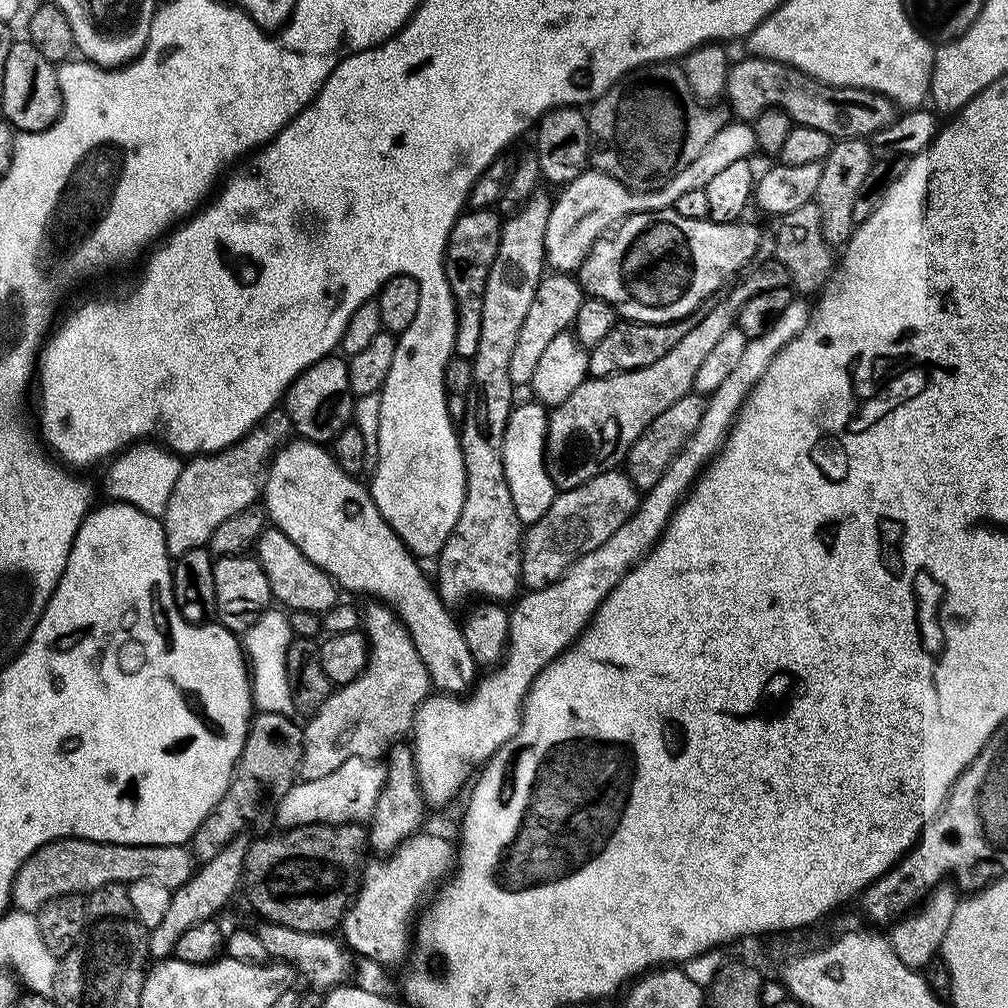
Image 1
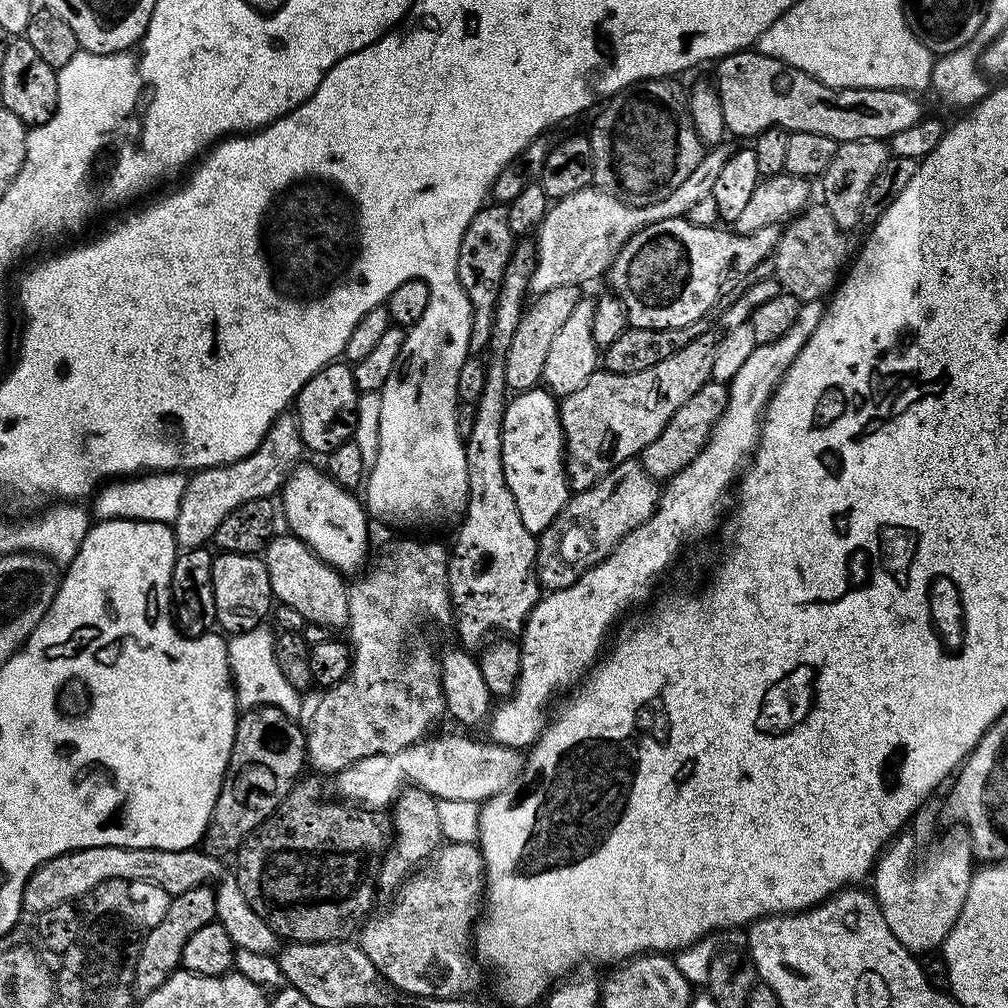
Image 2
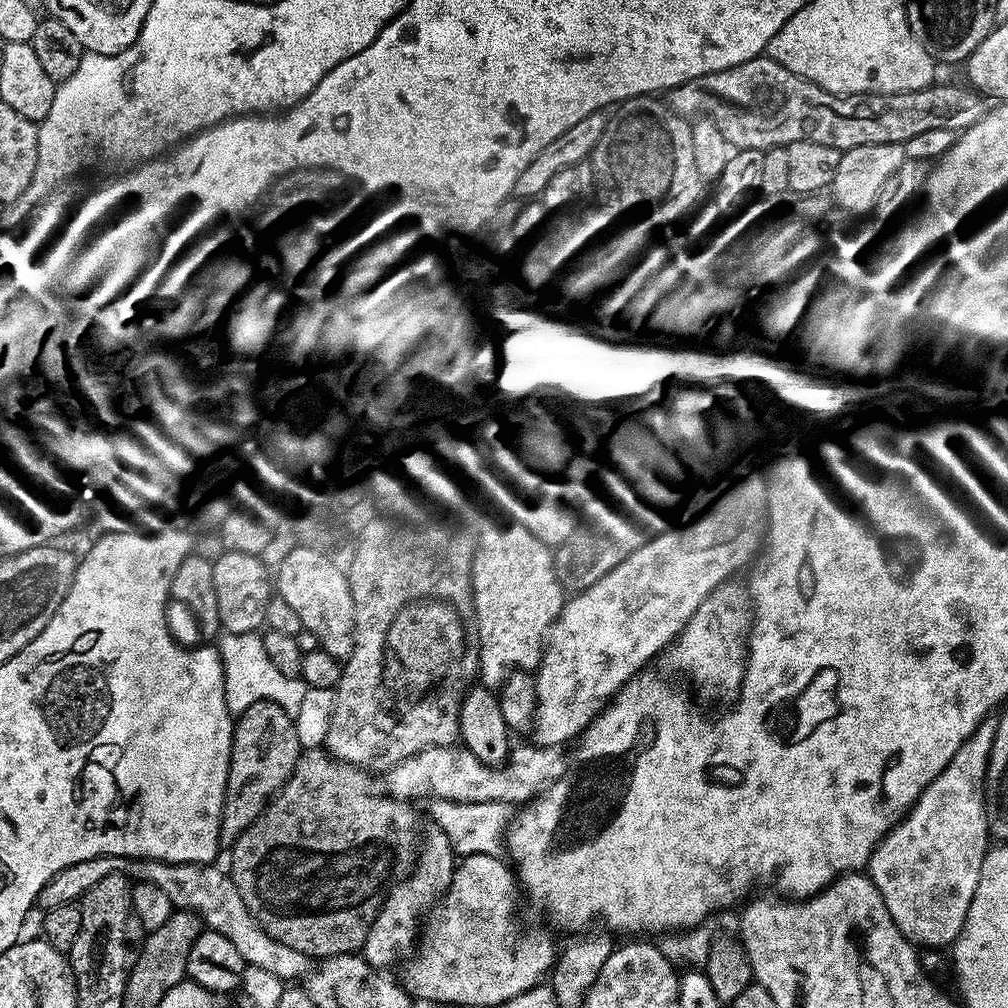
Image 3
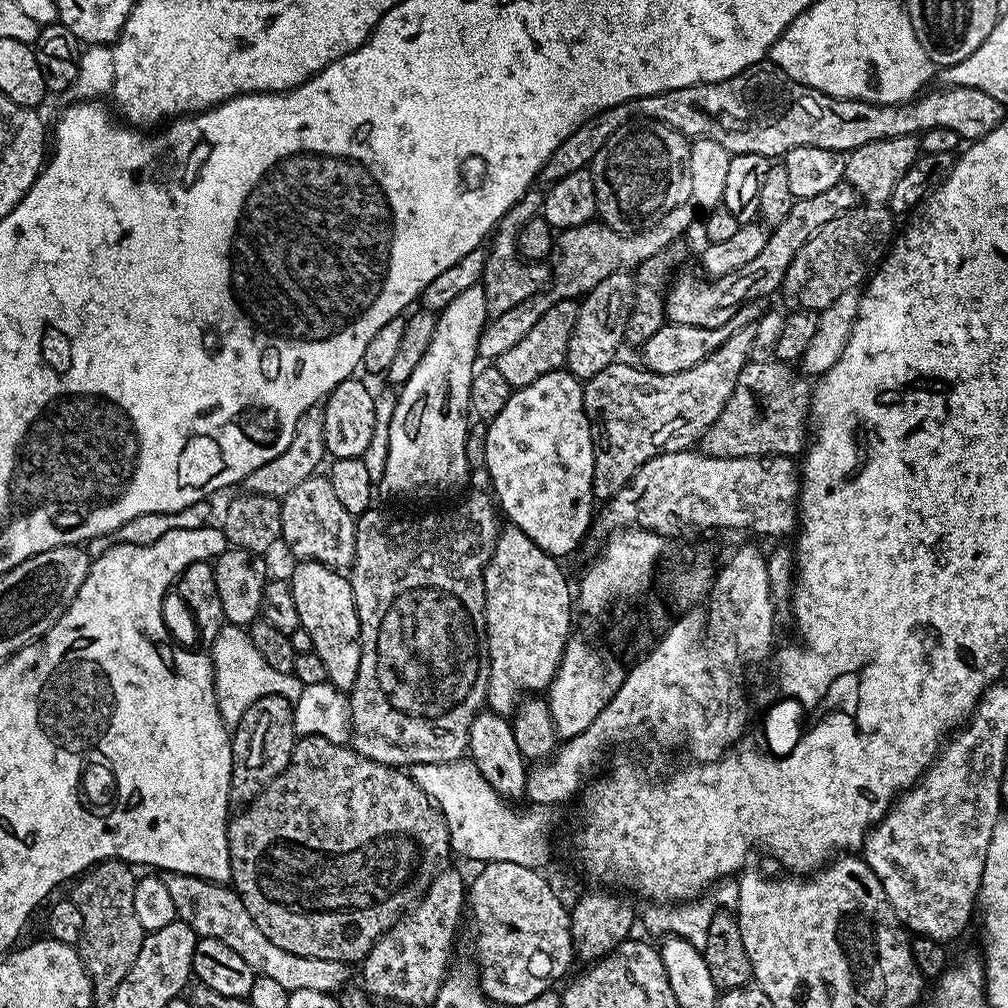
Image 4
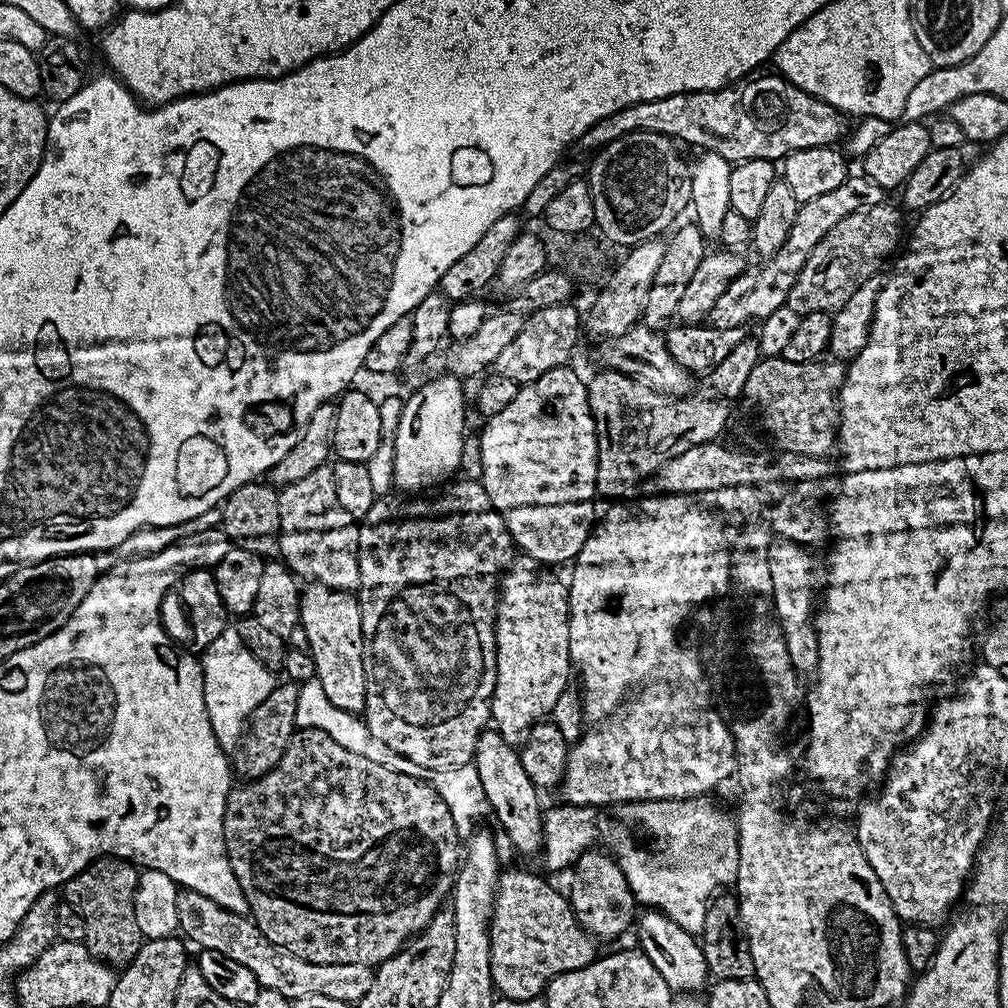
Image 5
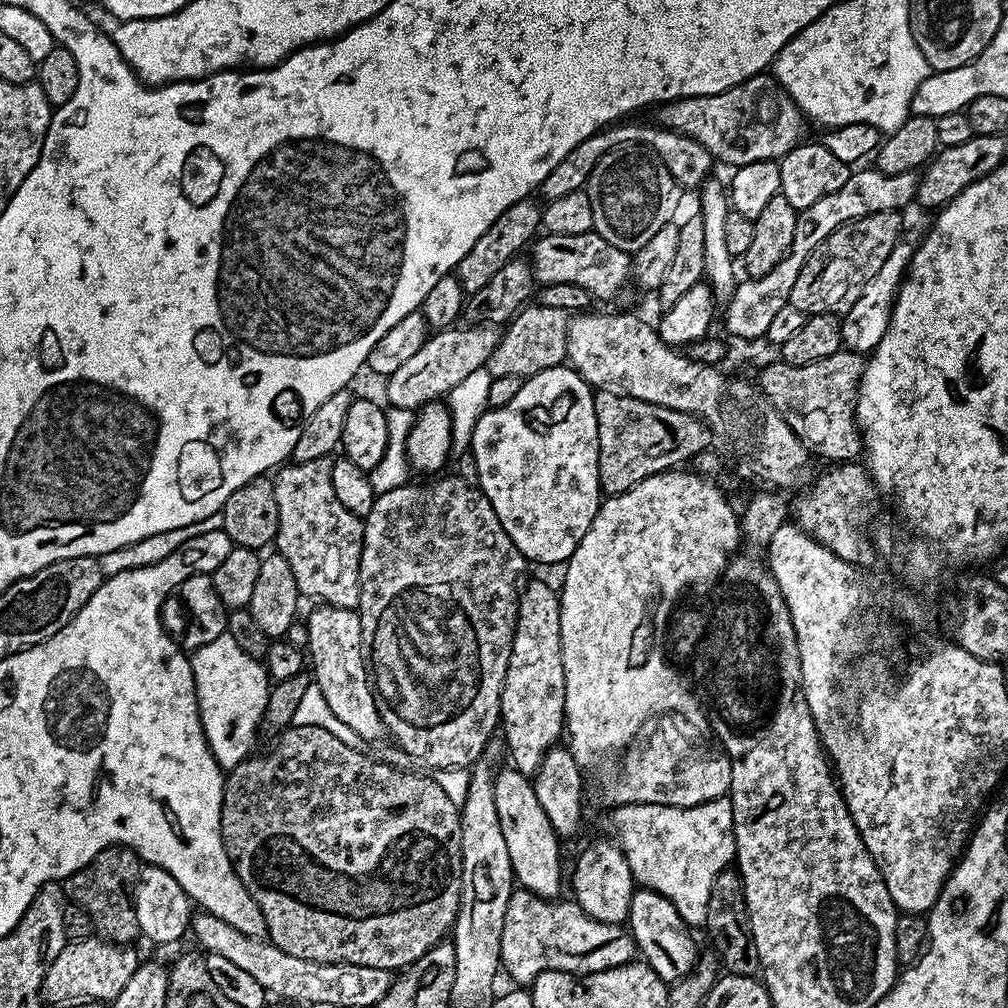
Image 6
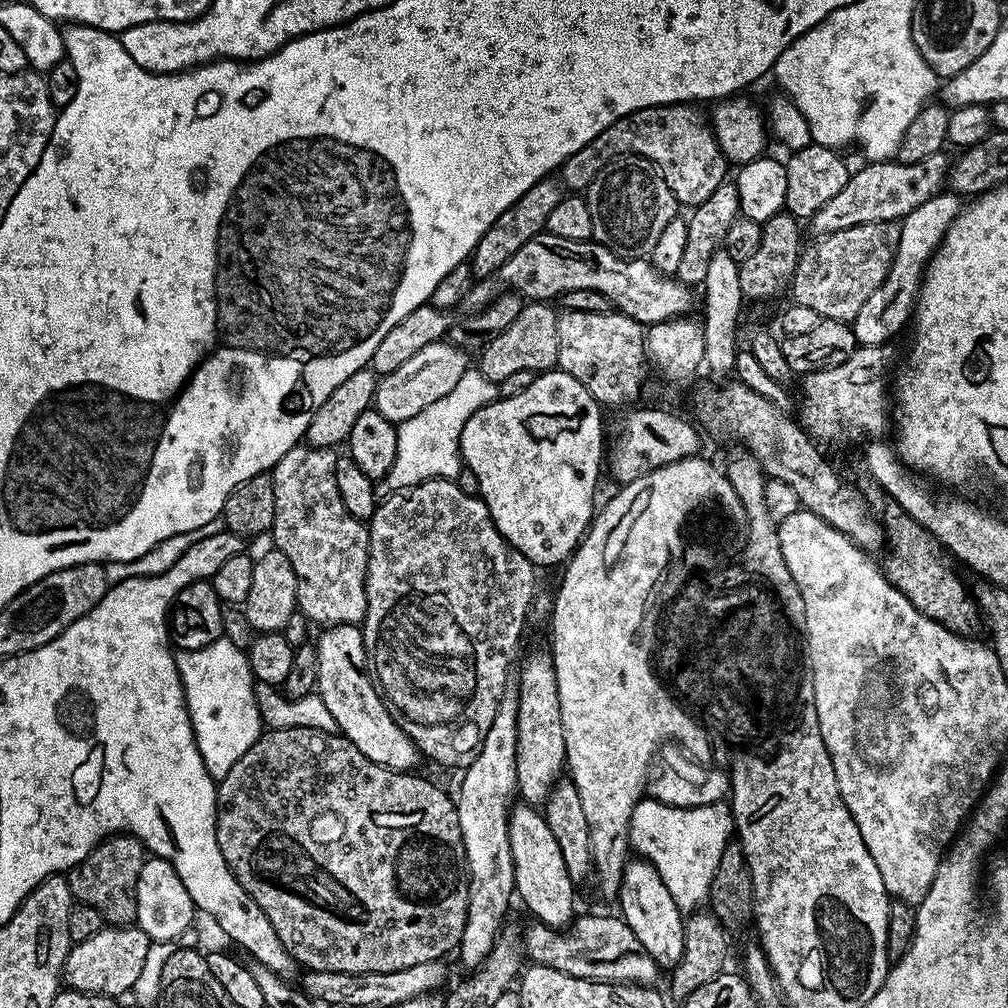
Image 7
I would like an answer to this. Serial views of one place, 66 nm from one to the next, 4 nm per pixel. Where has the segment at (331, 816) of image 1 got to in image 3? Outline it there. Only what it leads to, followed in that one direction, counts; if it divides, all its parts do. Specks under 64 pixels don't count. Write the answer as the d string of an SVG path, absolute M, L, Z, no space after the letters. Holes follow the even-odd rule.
M462 744L440 745L420 751L391 765L384 776L383 791L397 800L426 798L458 801L460 804L505 802L512 806L529 803L549 788L563 774L566 758L559 745L516 745L509 751L502 767L482 763Z

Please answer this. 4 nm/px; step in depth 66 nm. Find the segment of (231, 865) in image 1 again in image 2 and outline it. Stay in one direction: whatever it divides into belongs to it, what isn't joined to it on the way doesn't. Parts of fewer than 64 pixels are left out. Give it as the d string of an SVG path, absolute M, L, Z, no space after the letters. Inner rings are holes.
M205 886L186 890L186 894L171 897L167 907L166 918L157 925L149 927L143 933L138 954L138 966L134 970L134 991L137 997L149 996L166 978L180 968L182 949L186 941L194 935L201 926L216 920L216 893L211 887Z

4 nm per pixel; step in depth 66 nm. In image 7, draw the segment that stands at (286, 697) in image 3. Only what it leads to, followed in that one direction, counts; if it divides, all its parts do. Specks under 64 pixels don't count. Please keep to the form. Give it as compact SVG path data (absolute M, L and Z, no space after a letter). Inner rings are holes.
M223 638L202 646L202 650L177 651L175 658L196 745L206 770L218 782L262 735L260 704L256 701L258 681L250 670L247 651Z

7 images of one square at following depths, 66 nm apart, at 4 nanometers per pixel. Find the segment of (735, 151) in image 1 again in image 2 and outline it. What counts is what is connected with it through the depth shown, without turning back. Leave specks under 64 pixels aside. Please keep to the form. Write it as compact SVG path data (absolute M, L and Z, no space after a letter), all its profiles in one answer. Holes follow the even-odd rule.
M716 146L705 151L703 158L698 162L694 174L678 186L678 190L670 190L670 194L661 196L651 202L644 202L637 206L635 203L623 204L619 195L611 196L608 192L599 192L596 186L589 186L570 194L566 198L555 201L545 214L538 231L534 236L534 247L536 249L536 268L532 272L533 293L539 294L549 292L558 286L584 286L587 280L596 280L607 273L612 260L620 252L620 247L629 240L640 228L650 226L654 222L662 222L666 218L678 218L684 216L698 202L698 198L706 198L712 195L714 181L718 179L718 170L727 162L730 152L724 146Z

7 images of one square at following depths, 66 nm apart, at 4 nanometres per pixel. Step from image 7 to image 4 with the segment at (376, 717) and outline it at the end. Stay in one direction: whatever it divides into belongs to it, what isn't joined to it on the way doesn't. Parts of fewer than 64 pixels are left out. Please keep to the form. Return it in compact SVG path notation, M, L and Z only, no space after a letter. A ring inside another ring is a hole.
M301 560L290 575L300 627L310 634L312 651L326 662L327 681L339 690L350 690L358 678L360 623L351 579L343 571L313 560Z

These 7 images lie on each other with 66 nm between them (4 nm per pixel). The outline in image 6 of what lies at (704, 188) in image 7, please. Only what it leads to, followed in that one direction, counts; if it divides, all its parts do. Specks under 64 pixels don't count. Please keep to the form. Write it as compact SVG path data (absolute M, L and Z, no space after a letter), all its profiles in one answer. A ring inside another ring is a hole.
M628 122L609 126L595 132L590 138L586 138L586 142L578 142L578 146L574 146L574 150L570 150L568 157L558 166L554 166L554 170L550 170L550 174L546 174L546 178L540 183L538 189L539 195L544 195L543 199L550 201L562 194L581 191L587 185L590 174L594 170L594 166L598 166L600 159L610 150L625 146L643 146L650 150L653 156L657 156L668 167L670 174L676 179L681 189L699 189L704 181L709 179L711 172L708 171L711 170L712 164L714 165L714 157L702 145L694 142L694 138L683 136L680 132L672 132L669 128L659 126L647 128L644 124L624 123Z

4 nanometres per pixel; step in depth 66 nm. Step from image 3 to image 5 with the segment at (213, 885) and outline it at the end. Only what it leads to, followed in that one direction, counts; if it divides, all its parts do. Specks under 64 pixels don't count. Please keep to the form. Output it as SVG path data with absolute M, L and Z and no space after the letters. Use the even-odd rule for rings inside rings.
M180 890L177 894L177 908L179 931L189 941L192 939L197 944L197 949L219 950L222 954L235 958L253 972L261 988L284 994L290 1001L302 998L306 994L322 994L325 998L338 998L338 1002L346 1002L352 1006L367 992L372 991L374 972L369 965L306 962L274 946L247 915L218 906L218 902L206 898L206 894Z

